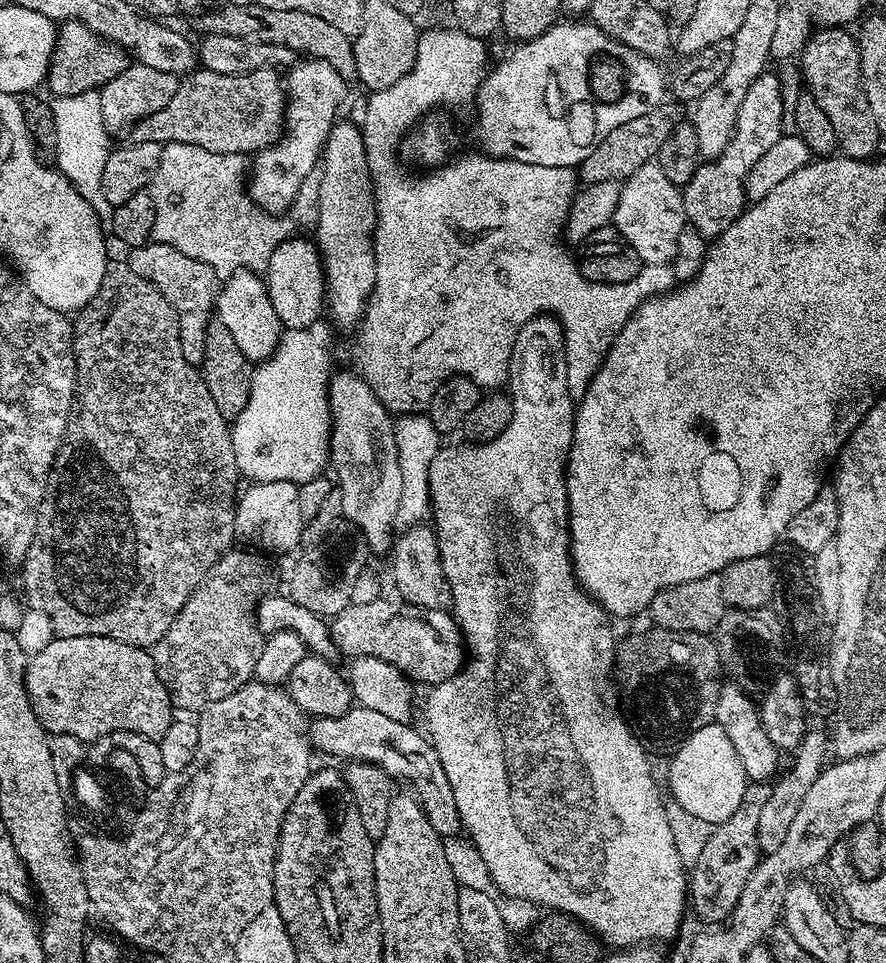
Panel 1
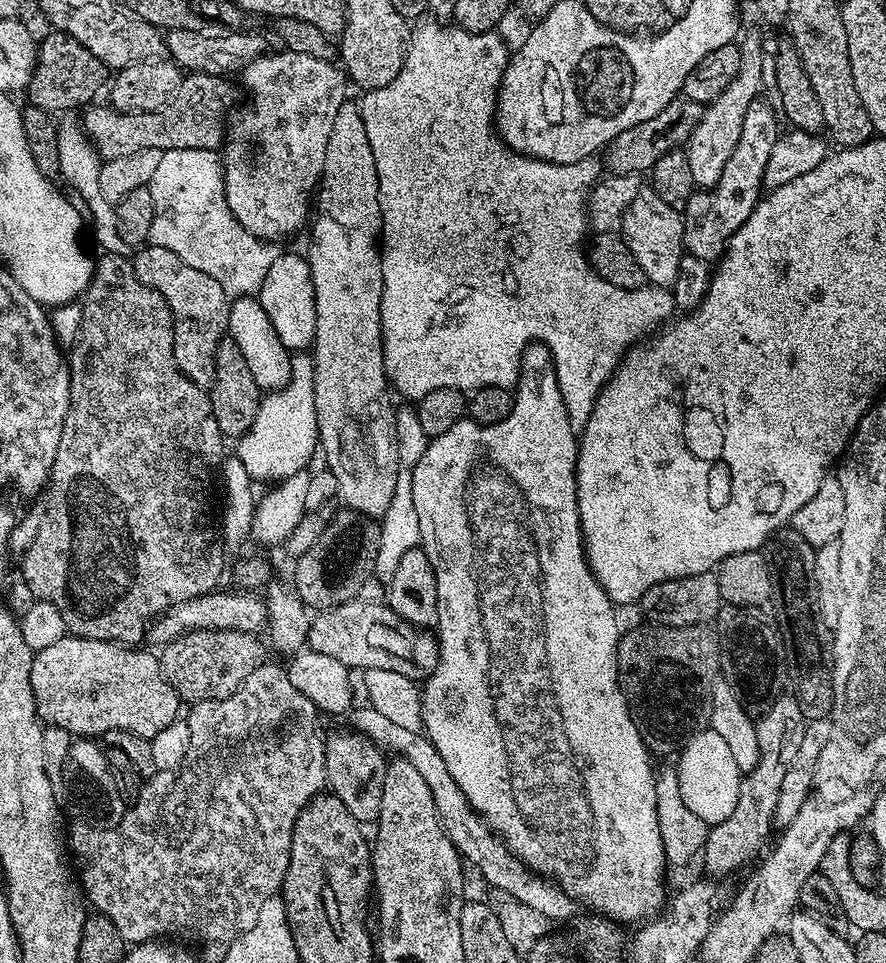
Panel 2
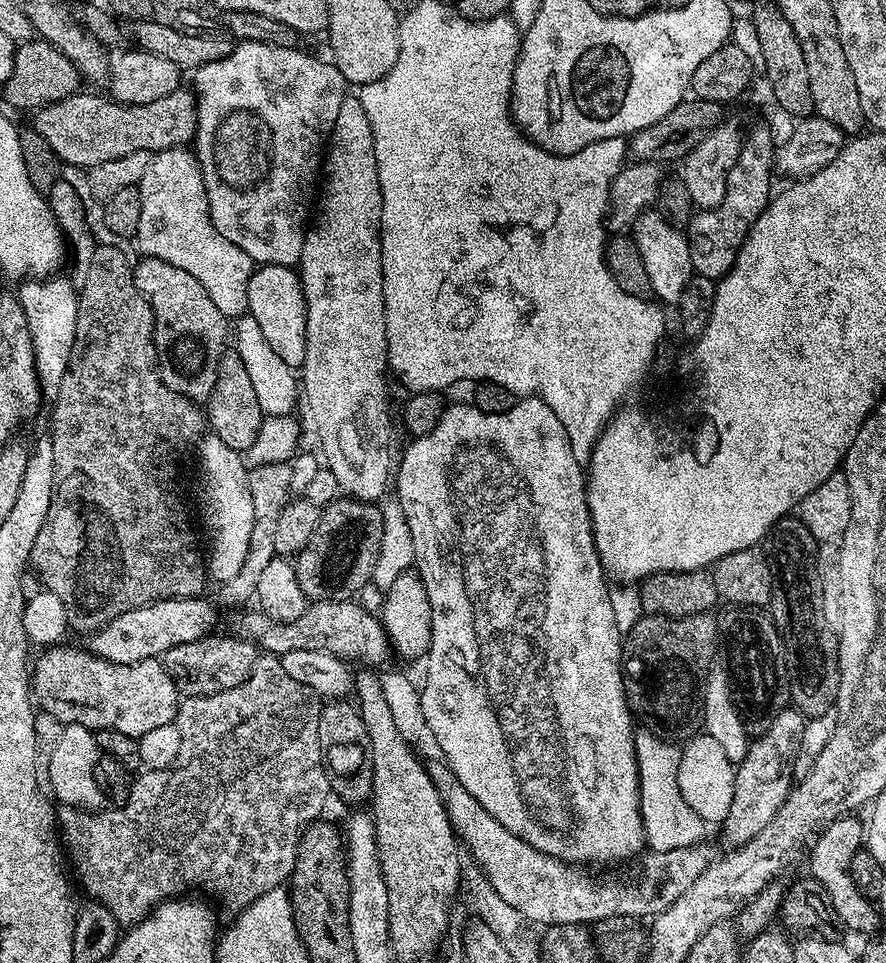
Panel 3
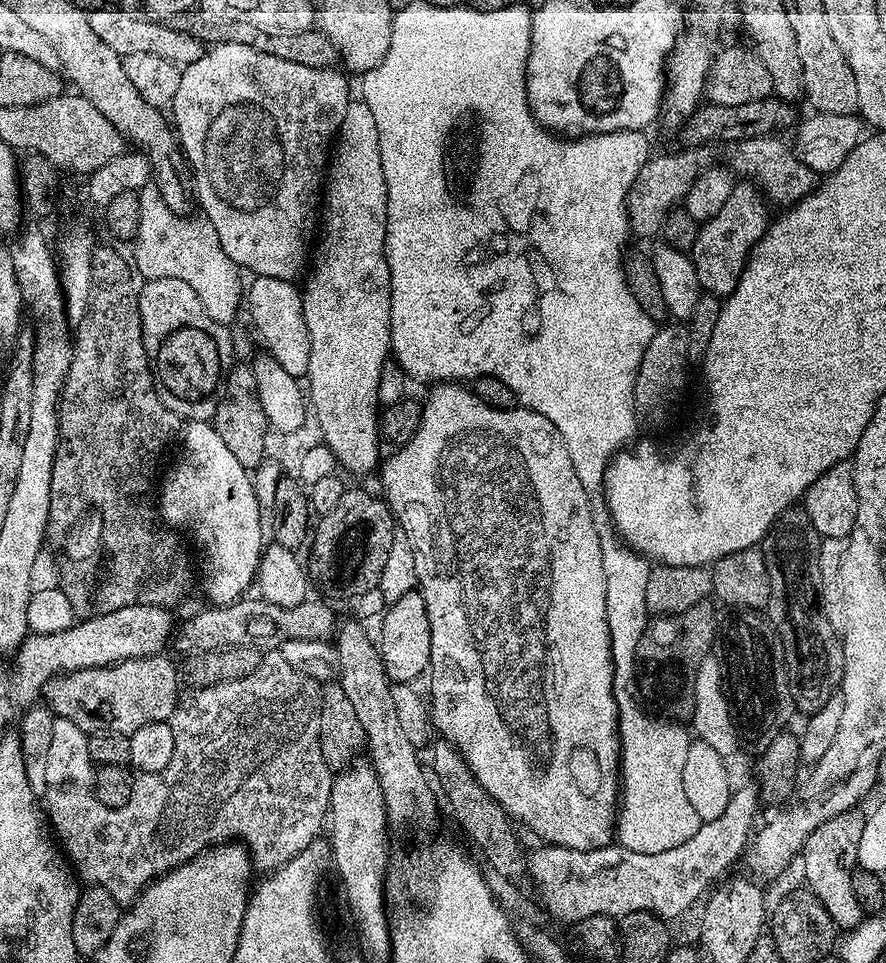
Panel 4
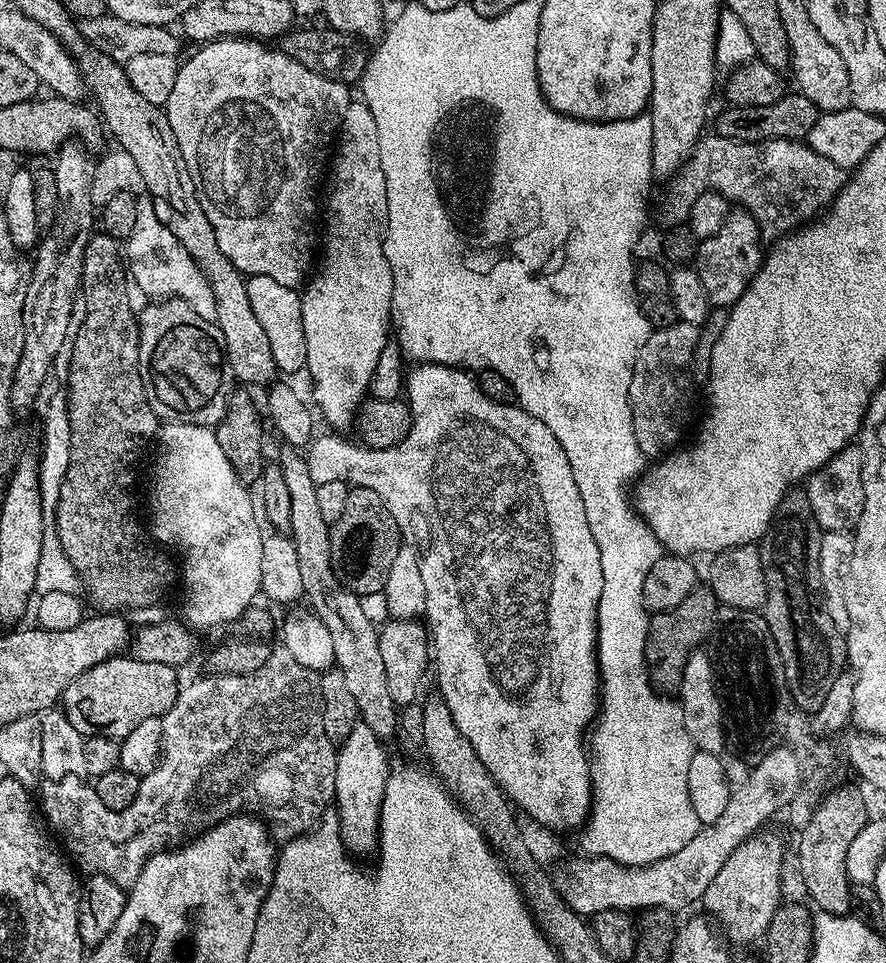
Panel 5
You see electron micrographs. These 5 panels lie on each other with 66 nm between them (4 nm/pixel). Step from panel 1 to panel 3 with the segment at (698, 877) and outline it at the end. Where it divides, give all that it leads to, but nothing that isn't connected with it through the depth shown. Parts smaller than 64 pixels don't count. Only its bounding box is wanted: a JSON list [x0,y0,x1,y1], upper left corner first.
[722,740,798,846]

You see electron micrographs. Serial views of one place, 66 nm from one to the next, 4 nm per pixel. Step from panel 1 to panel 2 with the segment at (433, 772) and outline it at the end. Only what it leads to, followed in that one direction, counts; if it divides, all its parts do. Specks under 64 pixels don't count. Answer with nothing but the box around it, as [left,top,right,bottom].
[351,706,573,921]

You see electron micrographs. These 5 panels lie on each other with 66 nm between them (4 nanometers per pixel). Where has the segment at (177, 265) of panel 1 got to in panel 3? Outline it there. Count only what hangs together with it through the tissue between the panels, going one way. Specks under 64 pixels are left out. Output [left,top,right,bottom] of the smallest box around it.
[134,256,230,402]

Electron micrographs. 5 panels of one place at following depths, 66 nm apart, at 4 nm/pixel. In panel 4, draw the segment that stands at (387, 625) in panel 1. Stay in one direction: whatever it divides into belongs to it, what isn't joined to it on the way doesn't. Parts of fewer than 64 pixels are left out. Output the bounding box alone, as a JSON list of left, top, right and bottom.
[174,596,338,654]

